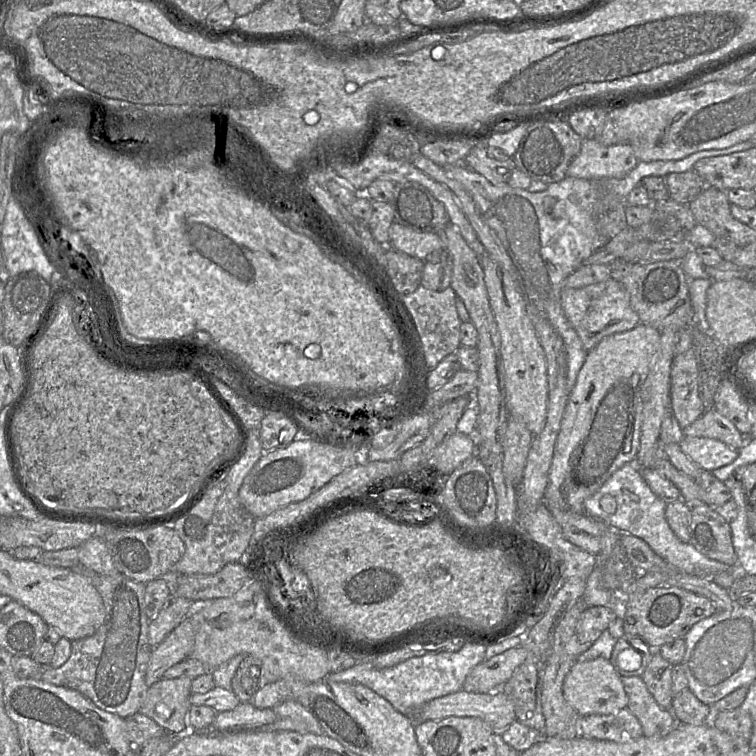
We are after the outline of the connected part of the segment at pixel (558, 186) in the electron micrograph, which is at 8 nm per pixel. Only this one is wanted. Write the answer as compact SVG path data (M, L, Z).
M745 141L745 142L737 143L731 147L728 147L728 148L699 151L699 152L693 153L685 158L682 158L680 160L657 160L657 161L651 161L651 162L639 161L637 163L636 167L623 178L606 178L606 179L601 179L601 180L589 180L589 179L582 179L582 178L575 178L575 177L568 177L567 176L560 182L548 185L547 189L545 191L542 191L542 192L530 192L527 189L524 190L524 189L520 189L520 188L513 188L513 187L510 187L507 183L506 184L492 184L484 176L471 170L470 168L466 167L463 164L456 164L456 165L453 165L451 167L445 168L445 170L446 170L446 173L449 177L458 181L468 191L468 193L473 198L474 202L476 204L477 210L479 211L481 217L483 218L485 223L496 233L496 235L498 236L499 240L501 241L503 247L505 248L508 255L512 259L512 261L513 261L515 267L517 268L517 271L520 275L520 287L521 287L522 291L526 293L526 296L527 296L527 305L526 305L527 311L528 311L528 305L529 305L529 306L532 306L533 308L535 308L540 313L542 313L548 319L550 324L553 326L553 328L556 330L556 332L562 338L563 343L564 343L564 347L565 347L565 351L566 351L567 364L568 364L567 382L569 385L569 391L571 393L572 389L575 386L579 371L580 371L581 367L583 366L584 361L586 359L587 351L584 349L583 343L582 343L580 337L578 336L577 332L575 331L575 329L573 328L573 326L570 324L567 317L565 316L565 313L563 311L562 304L561 304L561 292L565 287L565 281L566 281L567 277L571 273L573 273L578 267L580 267L582 265L583 261L586 260L595 250L599 249L600 247L602 247L603 245L605 245L608 242L608 239L606 239L605 237L600 235L600 233L597 229L598 203L600 202L601 198L607 194L614 194L619 199L625 201L628 194L632 191L632 189L634 189L638 185L639 181L644 177L647 177L647 176L665 177L666 175L668 175L670 173L686 172L688 170L693 169L694 164L697 161L699 161L700 159L713 157L713 156L719 156L719 155L728 155L731 153L744 151L744 150L750 149L752 147L754 147L752 141Z

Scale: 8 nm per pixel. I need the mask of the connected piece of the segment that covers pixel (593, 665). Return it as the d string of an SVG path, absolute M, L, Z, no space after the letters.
M602 657L590 661L577 661L564 680L563 694L580 716L613 714L625 708L628 703L622 676L610 659Z

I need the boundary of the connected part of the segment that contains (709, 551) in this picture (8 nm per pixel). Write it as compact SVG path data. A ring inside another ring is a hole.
M708 504L690 508L689 543L709 559L727 565L738 564L730 525Z

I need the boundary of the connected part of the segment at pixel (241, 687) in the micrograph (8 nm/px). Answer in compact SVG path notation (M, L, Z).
M245 656L236 670L231 688L241 703L251 703L261 688L262 662L255 656Z

